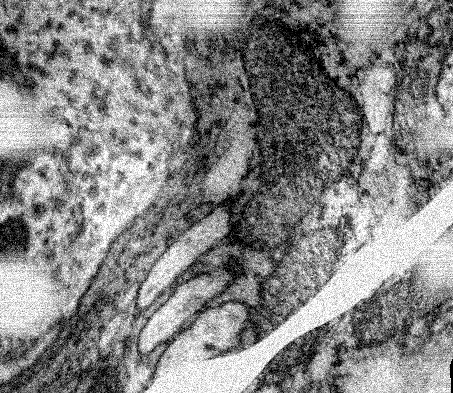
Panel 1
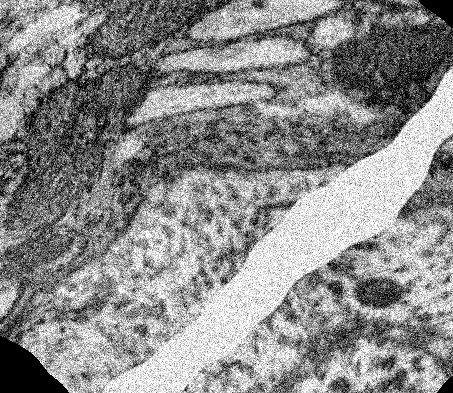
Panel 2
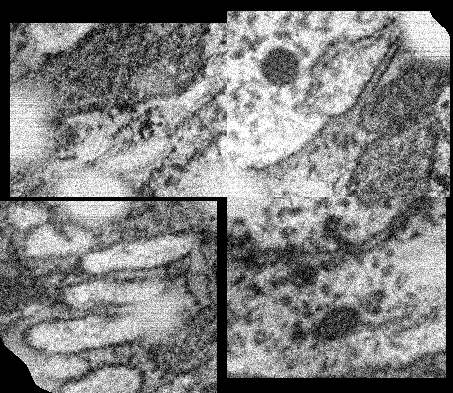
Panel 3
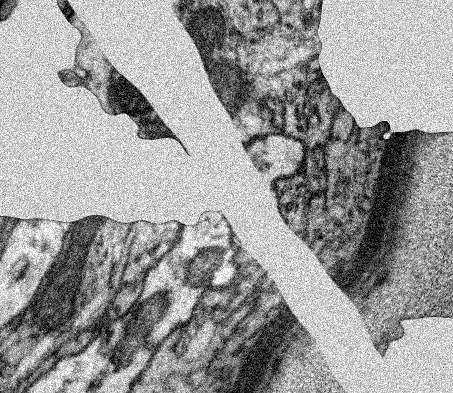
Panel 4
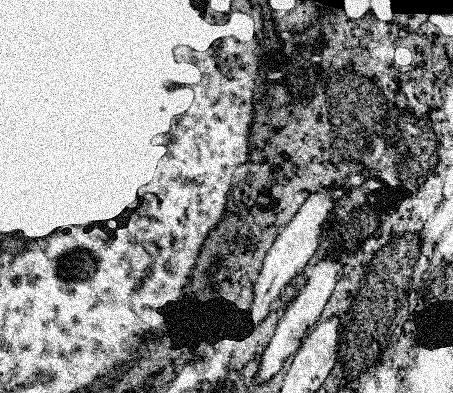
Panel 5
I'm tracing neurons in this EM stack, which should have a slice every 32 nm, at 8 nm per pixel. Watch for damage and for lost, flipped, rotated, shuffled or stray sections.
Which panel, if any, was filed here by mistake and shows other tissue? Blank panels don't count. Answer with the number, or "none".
4

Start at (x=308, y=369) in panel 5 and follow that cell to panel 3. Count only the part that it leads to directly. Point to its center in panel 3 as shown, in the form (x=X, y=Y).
(x=59, y=337)

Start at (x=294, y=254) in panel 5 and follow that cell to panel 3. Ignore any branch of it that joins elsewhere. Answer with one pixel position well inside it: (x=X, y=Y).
(x=160, y=251)

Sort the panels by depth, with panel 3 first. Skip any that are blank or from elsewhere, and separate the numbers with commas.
3, 1, 2, 5

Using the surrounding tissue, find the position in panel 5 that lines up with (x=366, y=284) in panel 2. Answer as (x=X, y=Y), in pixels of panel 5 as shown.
(x=95, y=263)

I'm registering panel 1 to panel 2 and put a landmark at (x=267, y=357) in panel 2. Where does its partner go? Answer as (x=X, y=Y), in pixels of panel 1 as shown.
(x=49, y=93)

